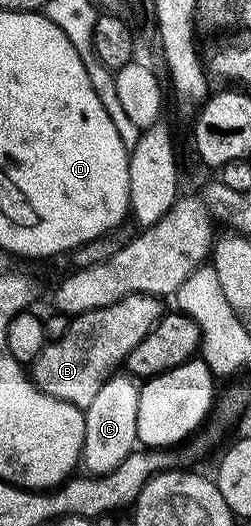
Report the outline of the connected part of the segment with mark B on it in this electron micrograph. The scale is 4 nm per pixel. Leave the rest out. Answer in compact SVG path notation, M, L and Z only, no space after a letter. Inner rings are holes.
M133 294L119 298L119 302L111 302L111 306L103 306L95 310L80 312L78 316L72 317L67 326L67 334L63 338L51 340L46 343L44 350L33 359L31 365L31 379L39 390L59 398L63 402L71 402L71 406L79 409L87 409L91 406L91 401L95 399L95 394L103 388L110 376L118 371L117 368L128 361L131 350L147 338L147 334L153 332L153 327L161 321L163 309L162 301L156 296L147 294Z

